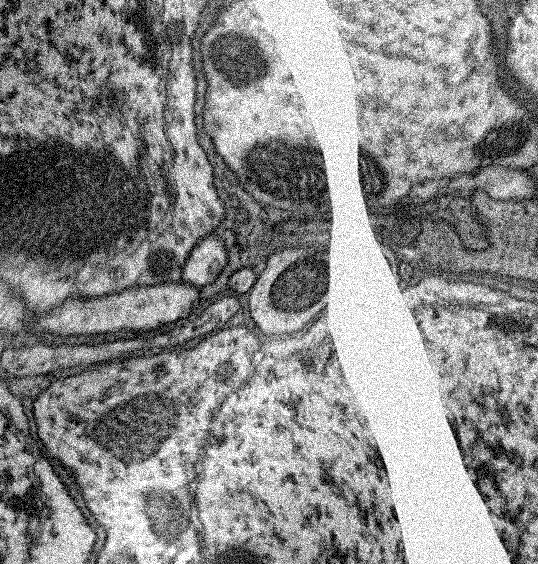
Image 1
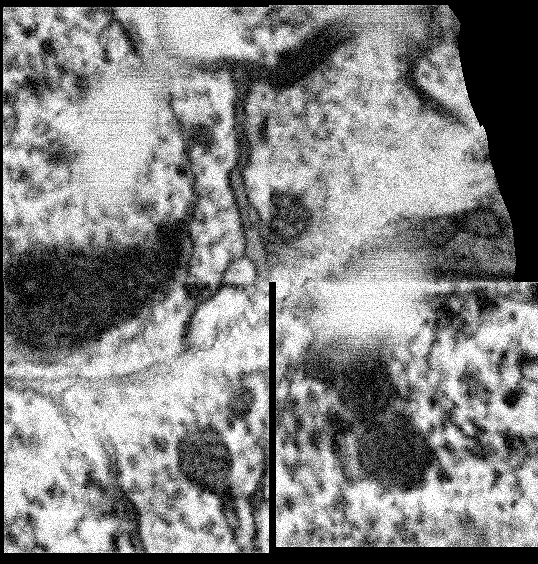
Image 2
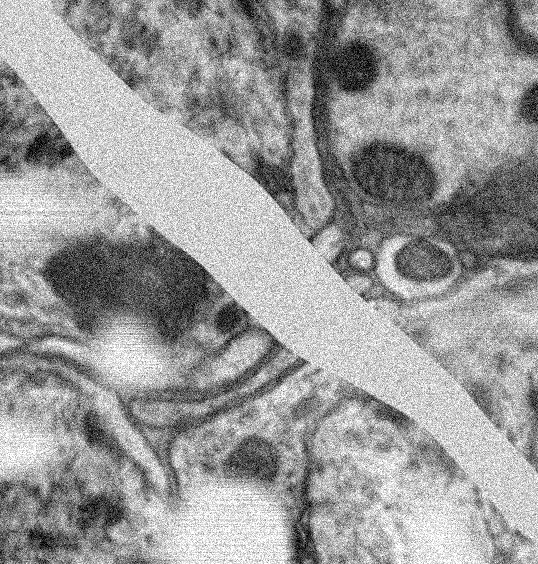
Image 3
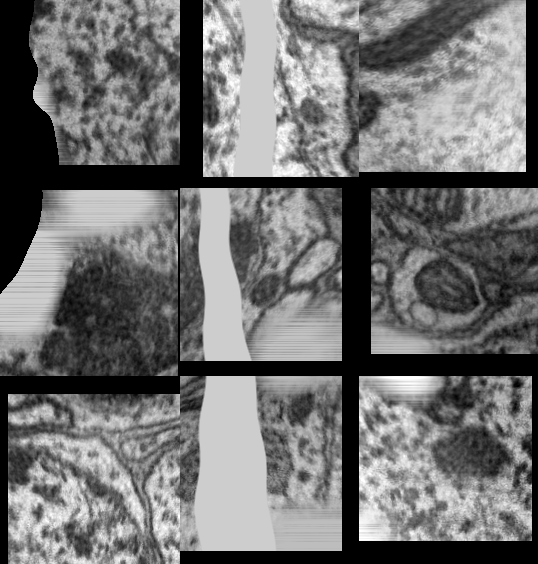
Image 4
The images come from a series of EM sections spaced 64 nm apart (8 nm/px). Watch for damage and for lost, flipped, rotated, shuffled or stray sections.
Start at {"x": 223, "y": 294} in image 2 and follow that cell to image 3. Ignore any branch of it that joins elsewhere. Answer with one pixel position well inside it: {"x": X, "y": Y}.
{"x": 244, "y": 354}

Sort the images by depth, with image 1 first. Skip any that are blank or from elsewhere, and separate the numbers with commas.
1, 3, 4, 2

